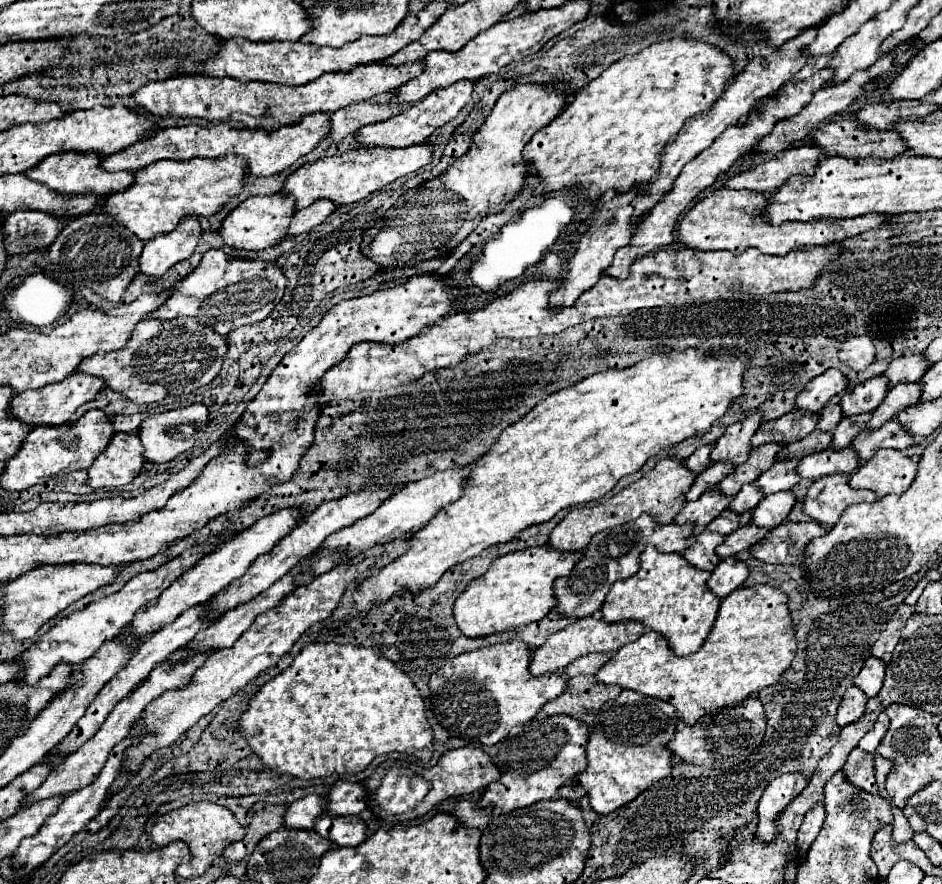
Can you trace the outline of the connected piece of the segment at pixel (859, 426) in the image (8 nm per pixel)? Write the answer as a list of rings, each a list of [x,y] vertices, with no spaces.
[[[863,413],[863,415],[853,415],[853,417],[843,417],[843,421],[835,427],[833,431],[833,449],[845,449],[851,445],[851,441],[863,431],[867,429],[867,423],[871,419],[871,413]]]

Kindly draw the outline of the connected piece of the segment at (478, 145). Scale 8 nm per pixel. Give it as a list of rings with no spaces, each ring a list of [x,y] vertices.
[[[517,85],[497,99],[485,123],[473,133],[469,151],[439,175],[439,189],[443,189],[443,193],[455,193],[455,197],[463,201],[463,229],[475,231],[483,217],[503,211],[505,203],[521,191],[529,177],[529,167],[521,157],[523,147],[561,113],[565,101],[567,97],[559,97],[559,93],[551,93],[551,89],[543,91],[537,85]]]

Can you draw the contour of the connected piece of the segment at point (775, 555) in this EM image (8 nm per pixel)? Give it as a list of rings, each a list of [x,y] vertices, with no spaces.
[[[785,521],[771,529],[759,545],[753,545],[749,551],[755,559],[777,565],[801,565],[805,561],[805,547],[813,537],[825,535],[827,529],[815,521],[793,523]]]

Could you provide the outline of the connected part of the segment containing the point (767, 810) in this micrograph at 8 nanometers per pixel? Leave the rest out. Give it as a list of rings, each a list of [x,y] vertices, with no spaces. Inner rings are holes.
[[[787,773],[783,777],[773,779],[759,801],[759,825],[757,825],[757,837],[765,845],[773,843],[779,829],[777,829],[777,819],[785,811],[785,807],[805,789],[807,777],[801,773]]]

